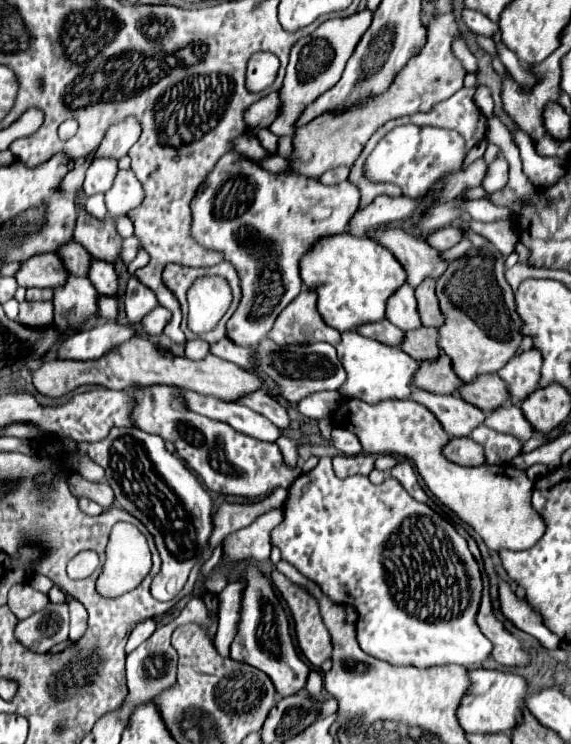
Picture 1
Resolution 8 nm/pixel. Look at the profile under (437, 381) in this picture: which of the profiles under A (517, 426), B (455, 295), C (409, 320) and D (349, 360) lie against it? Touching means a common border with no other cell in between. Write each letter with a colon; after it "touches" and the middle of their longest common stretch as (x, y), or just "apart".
A: apart
B: touches (452, 367)
C: apart
D: touches (415, 374)

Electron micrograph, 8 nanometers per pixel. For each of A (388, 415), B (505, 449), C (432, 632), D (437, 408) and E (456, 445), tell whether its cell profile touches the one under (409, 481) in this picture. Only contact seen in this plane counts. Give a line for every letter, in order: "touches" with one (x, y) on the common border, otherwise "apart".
A: touches (411, 463)
B: apart
C: touches (404, 489)
D: apart
E: apart

